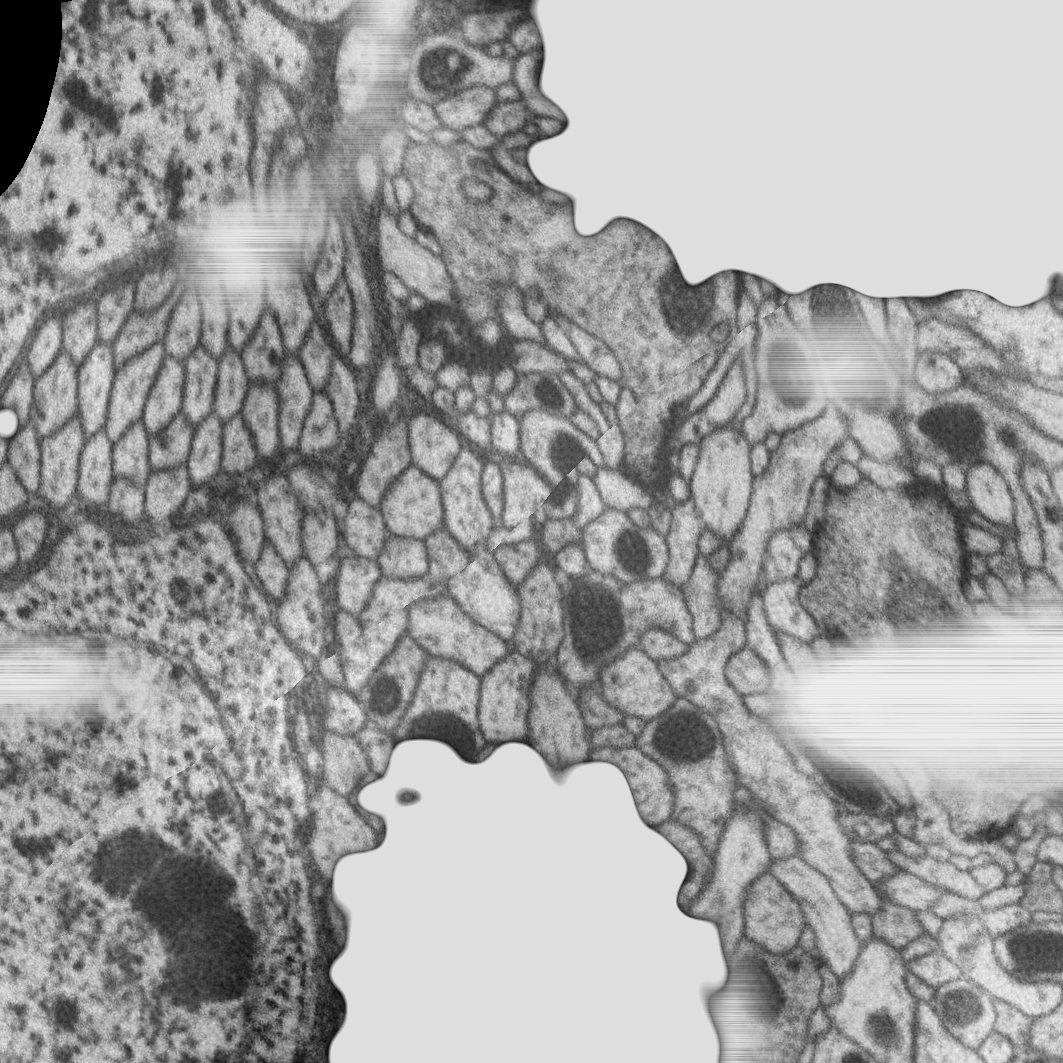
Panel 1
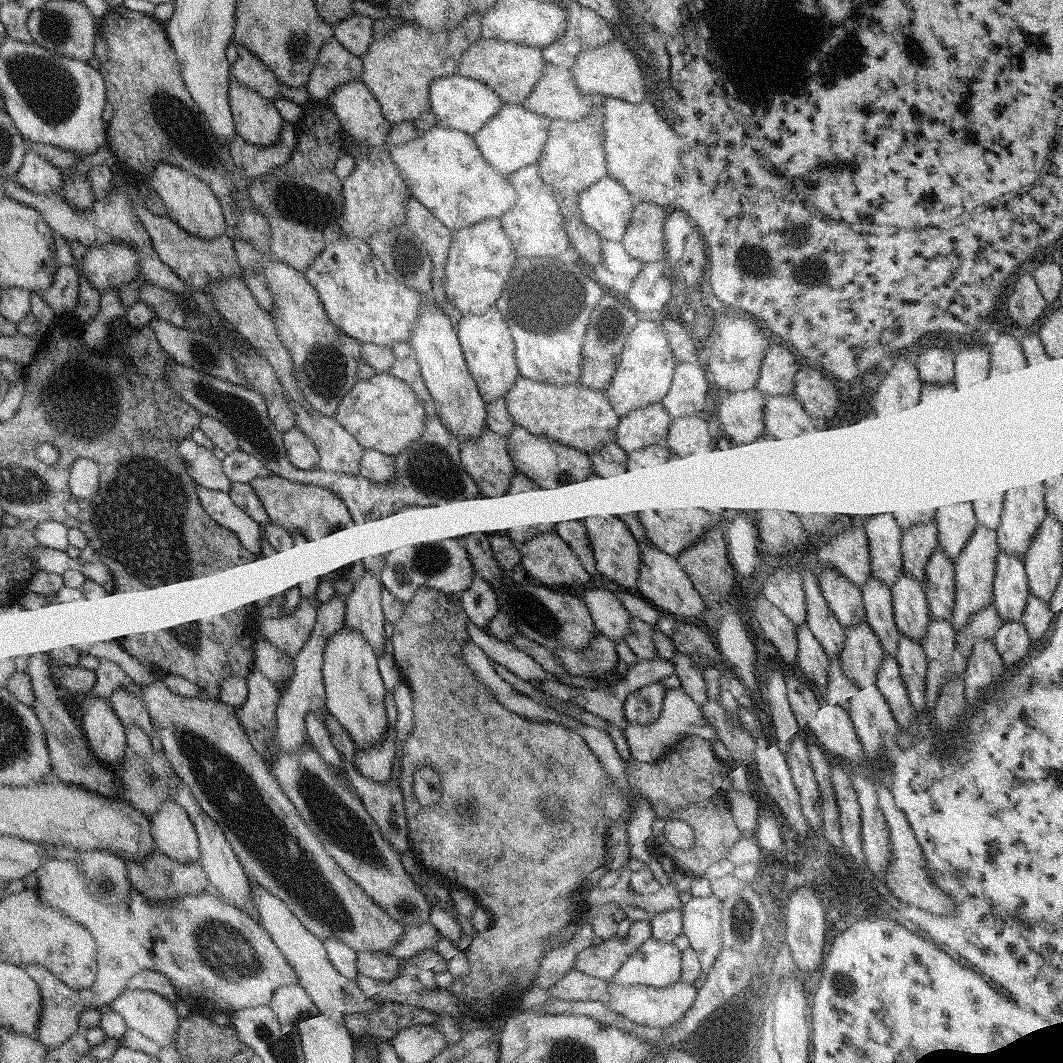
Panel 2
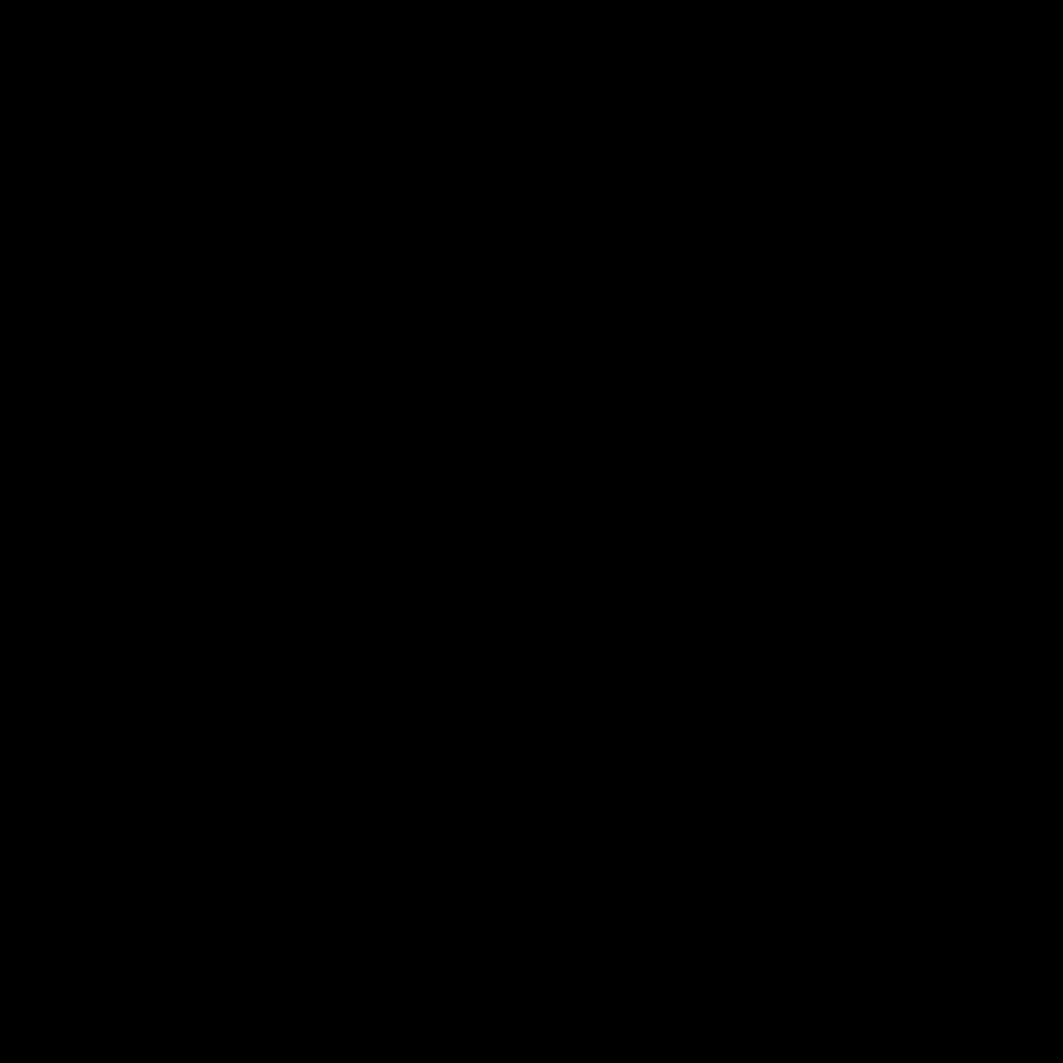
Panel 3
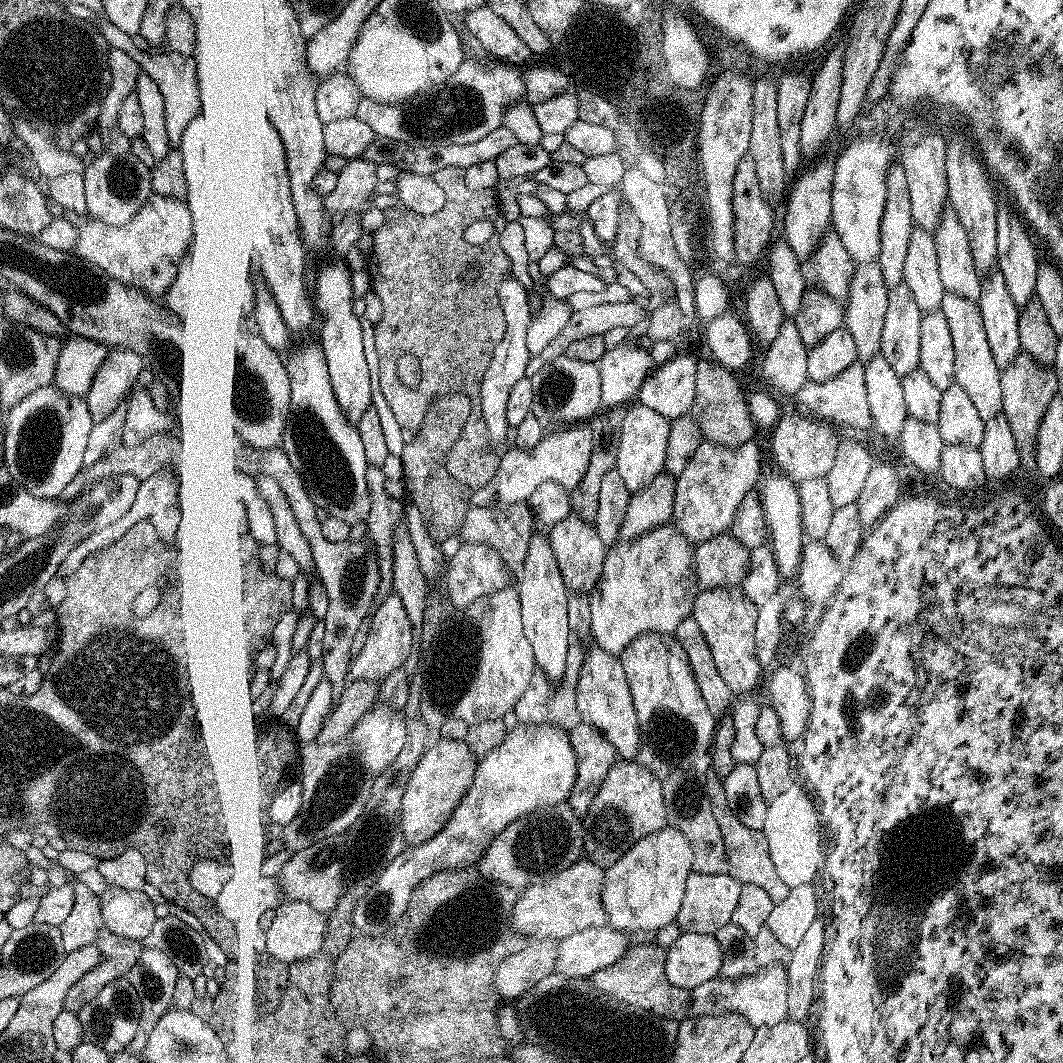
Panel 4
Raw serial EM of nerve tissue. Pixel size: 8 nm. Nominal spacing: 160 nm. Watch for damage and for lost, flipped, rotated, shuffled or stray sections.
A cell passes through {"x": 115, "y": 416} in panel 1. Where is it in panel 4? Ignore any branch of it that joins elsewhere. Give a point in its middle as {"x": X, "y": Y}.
{"x": 974, "y": 369}

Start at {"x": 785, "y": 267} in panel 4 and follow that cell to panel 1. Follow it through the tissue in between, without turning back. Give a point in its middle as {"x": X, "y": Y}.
{"x": 315, "y": 356}

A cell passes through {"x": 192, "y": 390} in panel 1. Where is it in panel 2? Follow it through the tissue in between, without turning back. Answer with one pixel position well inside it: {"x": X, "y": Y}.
{"x": 912, "y": 616}

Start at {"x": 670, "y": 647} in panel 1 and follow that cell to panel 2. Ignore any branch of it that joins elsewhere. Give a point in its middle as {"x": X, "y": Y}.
{"x": 381, "y": 467}

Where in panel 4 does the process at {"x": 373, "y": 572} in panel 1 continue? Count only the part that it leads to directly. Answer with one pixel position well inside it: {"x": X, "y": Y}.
{"x": 763, "y": 579}

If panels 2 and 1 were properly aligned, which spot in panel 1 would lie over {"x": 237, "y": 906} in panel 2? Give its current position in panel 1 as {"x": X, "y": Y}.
{"x": 897, "y": 304}

